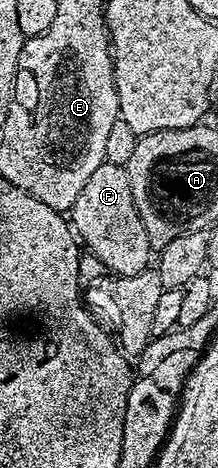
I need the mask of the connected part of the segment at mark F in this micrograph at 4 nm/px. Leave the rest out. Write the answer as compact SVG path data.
M104 161L95 168L83 192L79 192L79 200L75 200L71 225L80 245L88 253L99 256L110 275L135 276L135 272L150 269L151 247L147 228L143 228L143 220L139 220L139 212L131 196L131 180L124 166Z

